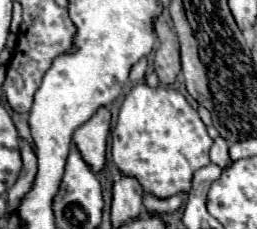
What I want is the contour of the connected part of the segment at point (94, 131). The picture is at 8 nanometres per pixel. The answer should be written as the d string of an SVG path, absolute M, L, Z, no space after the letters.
M103 107L99 113L95 113L95 117L91 117L73 133L73 143L93 173L99 173L105 165L109 123L111 113L107 107Z

